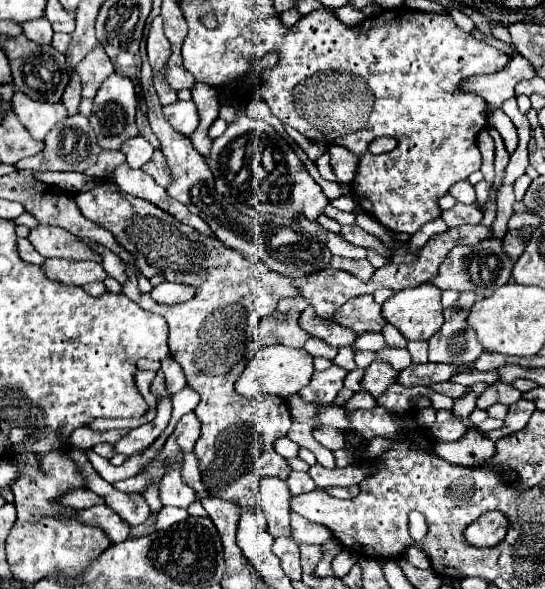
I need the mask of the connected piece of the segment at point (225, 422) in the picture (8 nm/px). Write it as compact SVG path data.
M104 183L92 191L86 193L78 193L74 195L74 201L78 203L78 209L82 211L82 215L86 219L90 219L92 223L108 229L110 233L114 233L114 239L136 259L136 269L138 273L142 273L144 277L152 277L152 275L162 275L166 281L176 281L176 283L188 283L194 285L198 295L182 305L158 305L150 294L142 294L138 291L138 275L136 271L128 265L128 261L124 261L126 267L126 275L128 281L122 283L122 293L126 297L130 297L134 303L137 303L144 310L151 310L162 315L168 323L168 347L170 347L170 355L176 363L180 363L188 387L192 387L198 395L200 395L200 403L194 409L198 421L202 423L200 429L200 439L196 441L196 457L200 461L200 473L202 473L202 481L206 485L206 489L212 495L224 497L224 499L236 499L238 505L254 505L258 501L258 479L264 475L274 475L280 479L286 479L290 473L290 465L286 459L282 459L282 455L276 453L274 449L274 441L276 437L284 437L292 425L292 417L290 417L290 409L288 403L284 399L278 397L270 397L270 395L262 395L256 399L246 399L242 395L238 395L234 391L234 381L240 377L244 365L254 357L254 353L258 351L258 345L252 341L252 331L254 327L260 323L260 319L264 319L266 315L270 315L280 299L286 297L304 297L306 301L310 301L310 305L316 307L316 313L322 315L322 319L334 319L336 311L350 299L356 295L366 295L366 293L374 293L380 287L388 287L388 289L406 289L406 287L416 287L420 283L430 281L432 277L436 277L440 263L446 259L446 253L456 247L456 245L474 245L482 239L486 239L490 235L490 227L484 225L460 225L460 227L452 227L446 233L440 233L436 237L430 239L430 243L426 243L426 247L420 251L418 259L410 265L392 265L386 263L384 267L376 269L376 273L370 277L370 281L358 281L354 279L354 275L346 273L346 271L338 271L334 267L328 267L326 271L316 271L314 275L306 275L302 279L290 279L286 275L278 275L276 271L264 267L262 263L254 263L248 257L240 255L238 251L226 247L222 241L218 241L216 237L210 235L202 235L198 231L194 231L192 227L186 227L184 223L178 223L178 219L174 219L172 215L166 215L166 211L162 211L160 207L154 207L150 201L142 201L138 197L126 195L122 193L114 183Z

